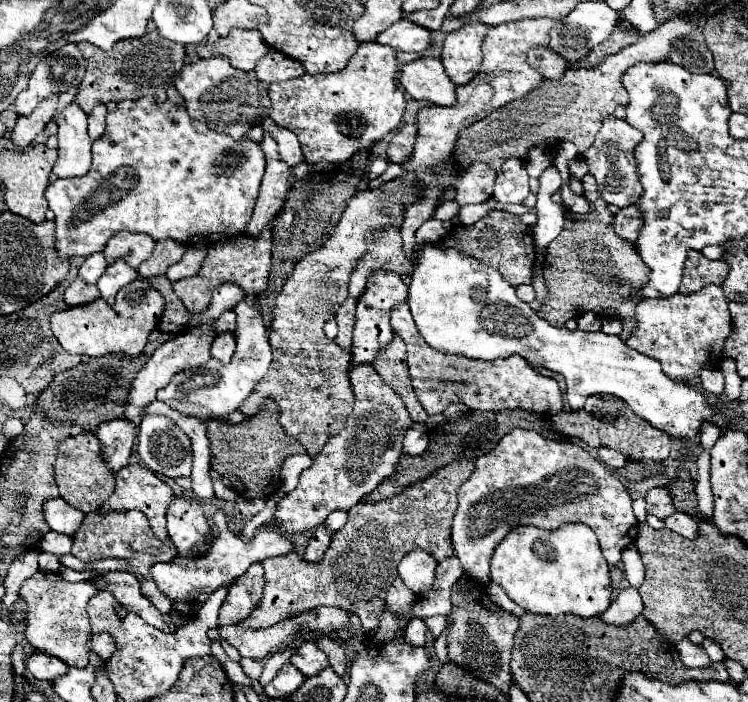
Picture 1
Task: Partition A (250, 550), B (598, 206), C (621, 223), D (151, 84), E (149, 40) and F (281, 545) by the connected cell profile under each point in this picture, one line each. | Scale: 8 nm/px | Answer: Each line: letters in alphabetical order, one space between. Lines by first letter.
A F
B
C
D E

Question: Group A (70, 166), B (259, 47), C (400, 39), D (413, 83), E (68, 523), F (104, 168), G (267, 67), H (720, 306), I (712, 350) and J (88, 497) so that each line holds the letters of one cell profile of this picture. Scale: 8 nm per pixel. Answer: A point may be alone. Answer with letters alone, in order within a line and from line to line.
A
B
C
D
E
F
G
H I
J

